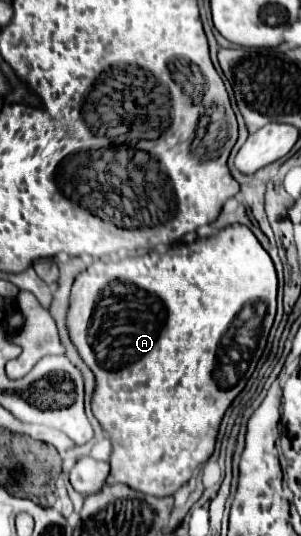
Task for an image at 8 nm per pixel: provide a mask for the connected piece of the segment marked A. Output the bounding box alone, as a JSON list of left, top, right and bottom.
[67,224,277,496]

